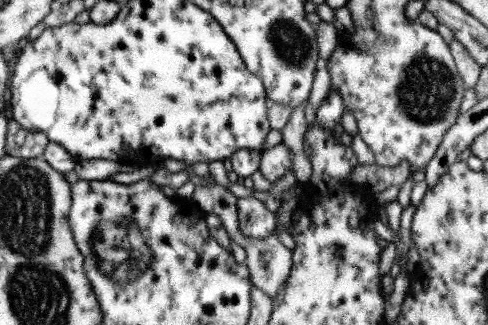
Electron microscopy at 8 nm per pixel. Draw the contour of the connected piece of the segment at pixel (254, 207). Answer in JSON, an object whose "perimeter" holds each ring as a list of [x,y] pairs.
{"perimeter":[[[254,197],[239,198],[241,231],[251,238],[268,238],[276,230],[276,216]]]}

